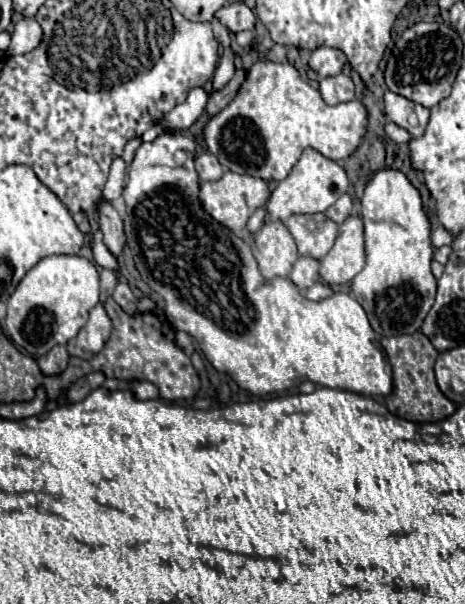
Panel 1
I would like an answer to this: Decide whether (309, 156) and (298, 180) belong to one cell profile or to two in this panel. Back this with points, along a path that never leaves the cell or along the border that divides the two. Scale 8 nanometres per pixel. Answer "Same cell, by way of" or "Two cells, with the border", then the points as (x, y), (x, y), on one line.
Same cell, by way of (312, 171)

